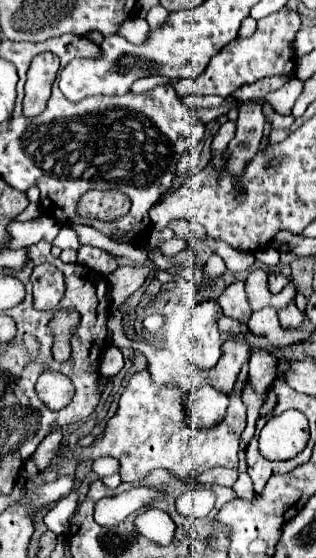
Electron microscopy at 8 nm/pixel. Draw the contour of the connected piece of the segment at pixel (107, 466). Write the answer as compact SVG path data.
M100 458L98 462L96 460L92 462L92 470L98 474L98 478L112 476L118 472L118 462L114 458Z

